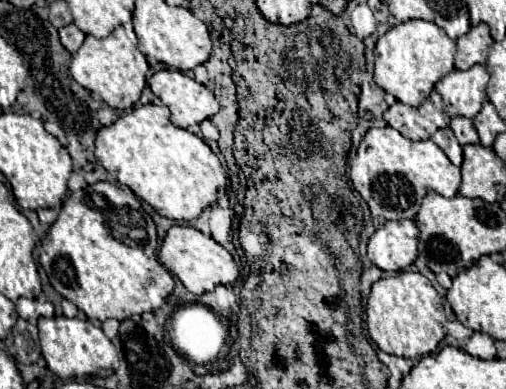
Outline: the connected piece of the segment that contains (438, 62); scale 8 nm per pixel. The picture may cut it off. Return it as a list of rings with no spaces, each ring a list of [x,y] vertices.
[[[408,20],[390,28],[378,38],[374,48],[374,82],[382,90],[390,92],[398,102],[408,106],[420,106],[434,84],[454,68],[456,42],[446,36],[442,28],[426,20]]]

